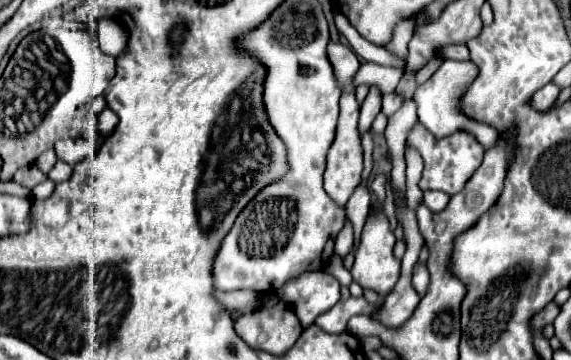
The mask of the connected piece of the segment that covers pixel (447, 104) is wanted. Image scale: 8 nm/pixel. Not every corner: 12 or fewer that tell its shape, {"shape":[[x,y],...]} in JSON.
{"shape":[[443,60],[415,90],[419,122],[435,138],[469,132],[489,150],[499,132],[457,110],[473,62]]}

